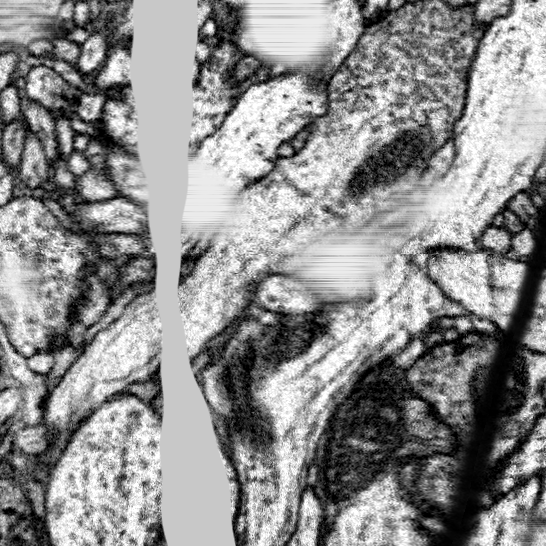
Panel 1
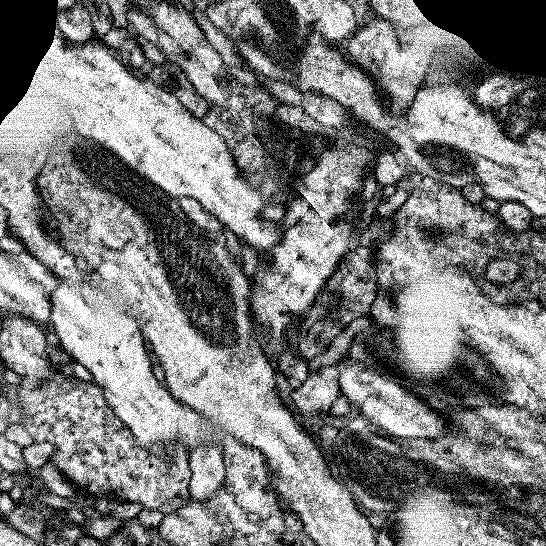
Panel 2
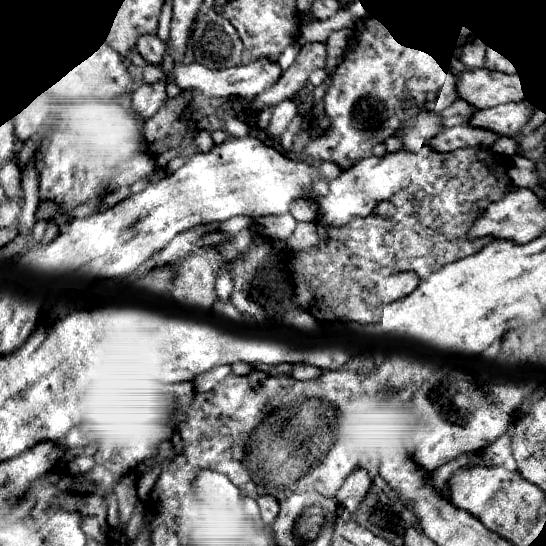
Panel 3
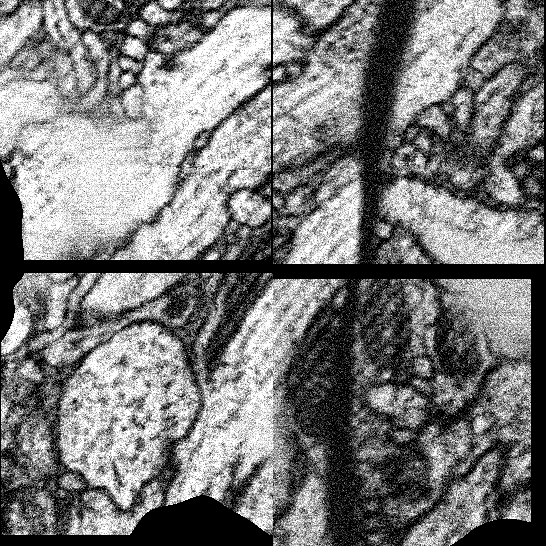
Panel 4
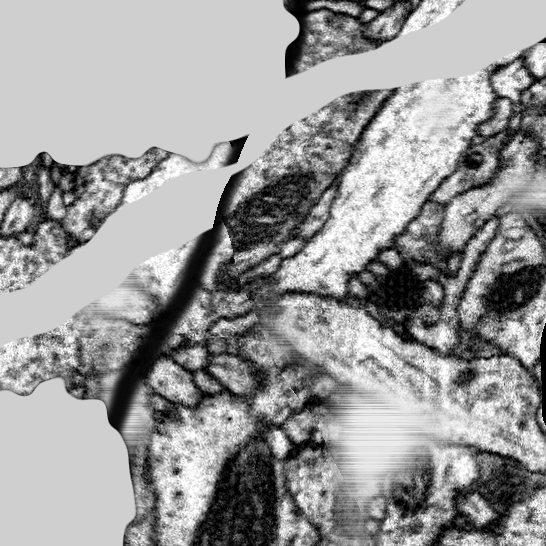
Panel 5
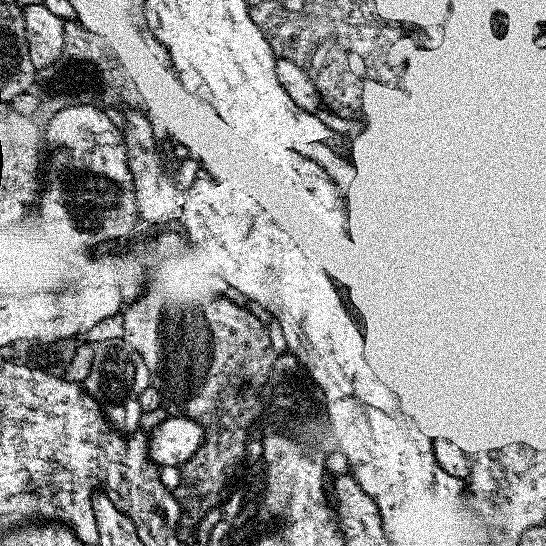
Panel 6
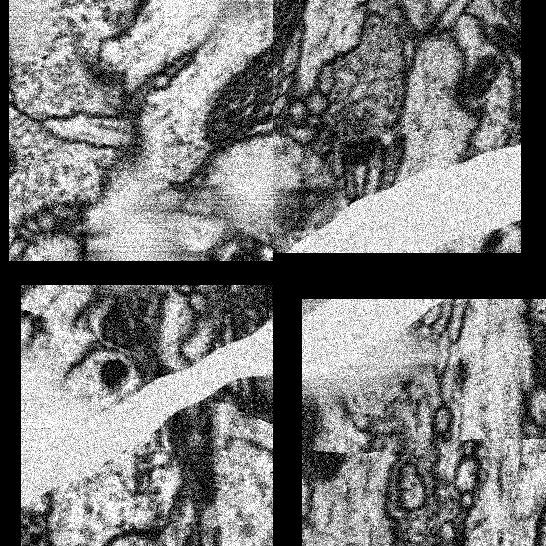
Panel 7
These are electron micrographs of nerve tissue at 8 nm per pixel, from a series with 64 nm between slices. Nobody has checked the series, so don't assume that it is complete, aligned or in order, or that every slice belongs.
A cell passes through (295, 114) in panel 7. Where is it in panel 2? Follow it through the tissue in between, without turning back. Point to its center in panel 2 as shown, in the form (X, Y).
(273, 212)

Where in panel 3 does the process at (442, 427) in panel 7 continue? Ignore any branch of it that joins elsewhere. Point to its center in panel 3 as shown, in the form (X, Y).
(268, 508)

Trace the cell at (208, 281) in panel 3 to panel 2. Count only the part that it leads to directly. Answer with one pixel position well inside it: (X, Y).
(316, 396)

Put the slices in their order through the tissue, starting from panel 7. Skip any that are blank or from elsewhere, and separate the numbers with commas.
7, 2, 5, 1, 4, 6, 3

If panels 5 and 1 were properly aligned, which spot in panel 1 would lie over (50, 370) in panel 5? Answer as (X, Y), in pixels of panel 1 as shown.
(64, 290)

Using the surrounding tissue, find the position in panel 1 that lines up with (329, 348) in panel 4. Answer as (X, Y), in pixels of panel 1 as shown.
(373, 415)

